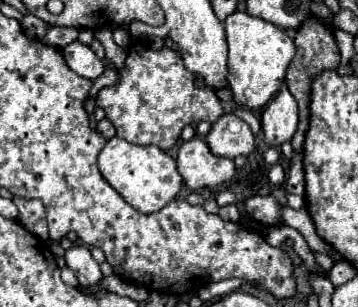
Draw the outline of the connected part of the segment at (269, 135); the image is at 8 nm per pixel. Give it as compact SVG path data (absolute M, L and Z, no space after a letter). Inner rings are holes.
M282 87L280 93L270 101L266 111L262 113L262 131L264 139L272 147L280 147L290 141L298 127L298 105L292 99L292 93Z

